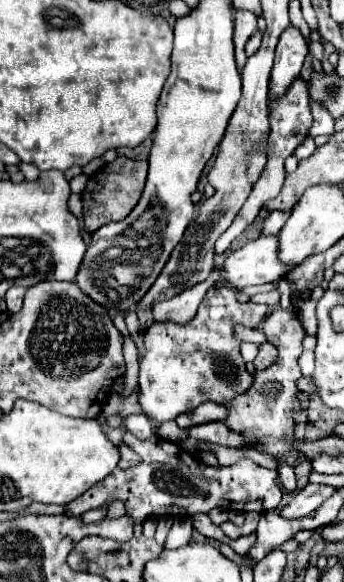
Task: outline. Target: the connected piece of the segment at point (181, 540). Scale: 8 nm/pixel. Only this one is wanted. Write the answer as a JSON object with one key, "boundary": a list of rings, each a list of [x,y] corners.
{"boundary":[[[174,518],[174,526],[168,532],[166,548],[182,548],[192,540],[192,518]]]}

